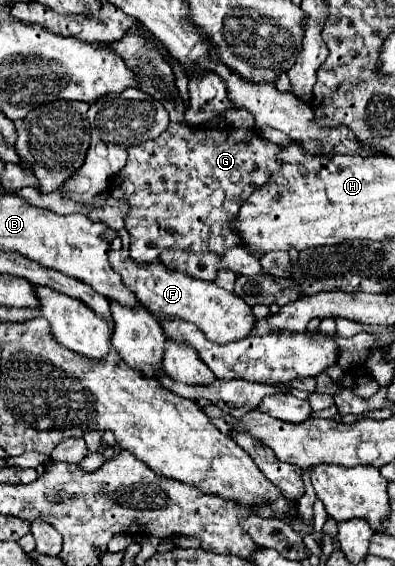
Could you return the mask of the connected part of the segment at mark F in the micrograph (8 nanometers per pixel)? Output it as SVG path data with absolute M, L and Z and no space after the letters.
M111 251L109 253L109 263L119 271L123 283L139 295L139 301L145 307L151 307L151 311L159 311L159 315L167 317L177 317L183 321L189 321L199 327L207 335L207 339L215 343L227 343L235 341L241 337L247 337L251 327L253 327L253 313L247 303L243 303L241 297L235 293L229 293L221 287L217 287L213 281L203 281L189 277L179 271L171 271L165 263L135 263L127 251Z

